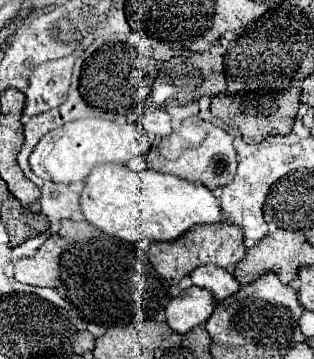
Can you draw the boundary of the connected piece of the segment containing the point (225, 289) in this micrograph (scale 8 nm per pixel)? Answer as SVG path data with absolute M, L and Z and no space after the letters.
M213 264L193 270L193 274L189 274L189 278L193 284L209 290L213 294L215 302L223 302L225 298L233 296L241 288L241 284L235 280L233 274L229 274L225 268L213 266Z

